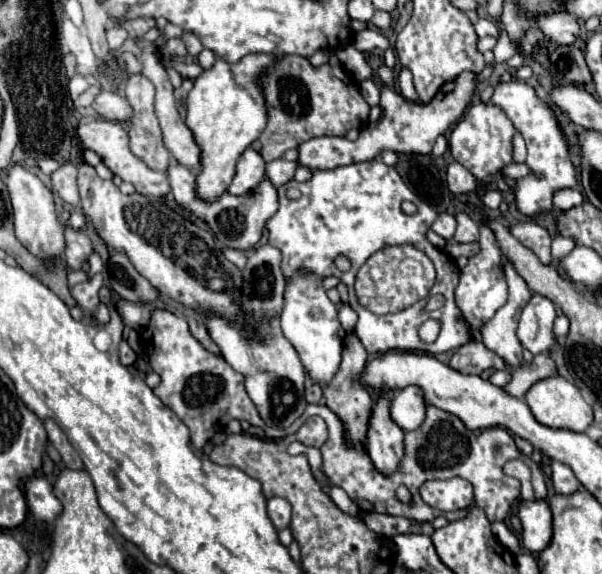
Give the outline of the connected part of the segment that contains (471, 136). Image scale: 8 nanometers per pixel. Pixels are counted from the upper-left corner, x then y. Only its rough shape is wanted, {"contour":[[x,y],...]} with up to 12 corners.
{"contour":[[475,99],[449,149],[477,181],[513,161],[507,115]]}

